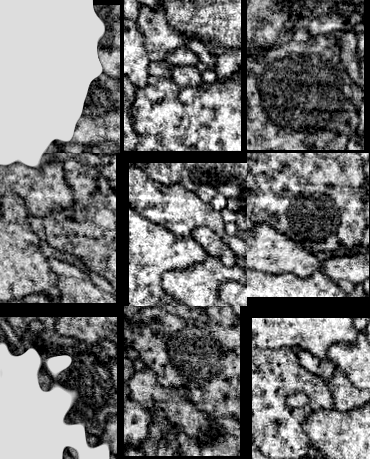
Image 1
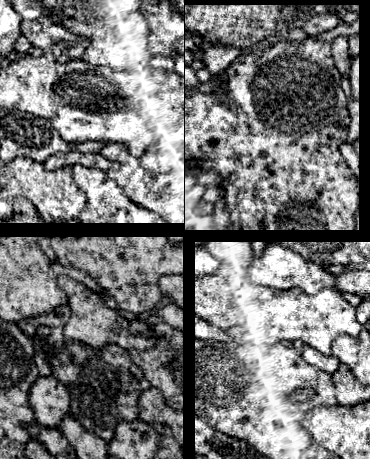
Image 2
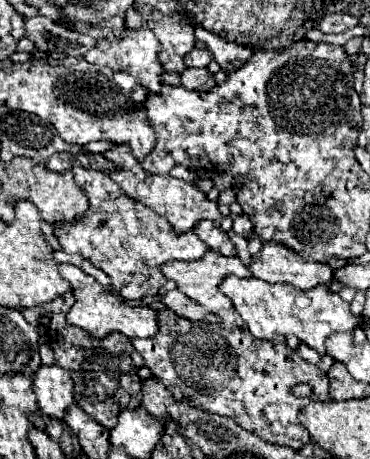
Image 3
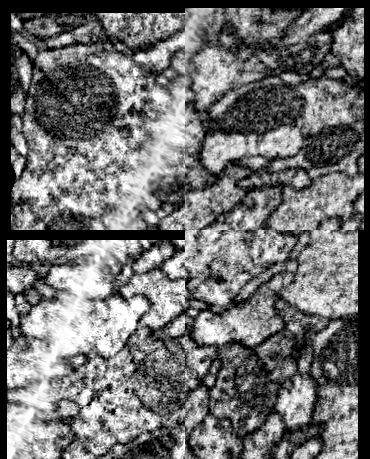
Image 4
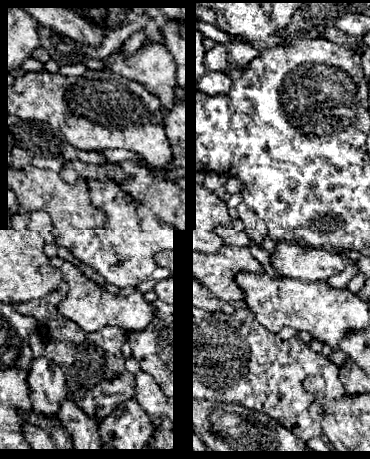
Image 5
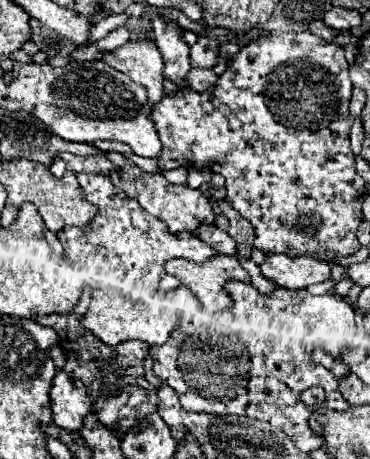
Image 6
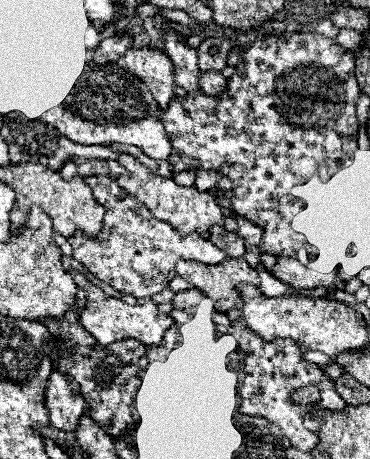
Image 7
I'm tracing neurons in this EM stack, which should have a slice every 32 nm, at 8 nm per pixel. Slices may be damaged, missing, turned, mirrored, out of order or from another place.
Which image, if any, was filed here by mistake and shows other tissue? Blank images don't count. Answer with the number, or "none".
none

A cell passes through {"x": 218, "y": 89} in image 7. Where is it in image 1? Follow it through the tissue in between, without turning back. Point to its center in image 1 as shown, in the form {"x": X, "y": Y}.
{"x": 185, "y": 77}

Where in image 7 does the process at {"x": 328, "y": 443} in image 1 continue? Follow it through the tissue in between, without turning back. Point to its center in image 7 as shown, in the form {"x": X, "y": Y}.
{"x": 362, "y": 441}

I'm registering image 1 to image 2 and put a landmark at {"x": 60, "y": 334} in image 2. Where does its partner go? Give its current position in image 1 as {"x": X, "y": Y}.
{"x": 54, "y": 331}

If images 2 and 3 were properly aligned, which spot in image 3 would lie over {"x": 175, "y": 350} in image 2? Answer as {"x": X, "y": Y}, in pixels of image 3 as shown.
{"x": 176, "y": 336}

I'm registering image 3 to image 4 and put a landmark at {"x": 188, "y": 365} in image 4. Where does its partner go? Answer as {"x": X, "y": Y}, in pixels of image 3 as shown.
{"x": 165, "y": 358}

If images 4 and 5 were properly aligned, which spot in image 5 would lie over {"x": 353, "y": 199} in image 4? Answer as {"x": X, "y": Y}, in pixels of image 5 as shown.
{"x": 14, "y": 191}

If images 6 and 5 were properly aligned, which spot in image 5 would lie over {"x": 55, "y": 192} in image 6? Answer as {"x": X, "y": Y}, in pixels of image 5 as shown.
{"x": 70, "y": 201}

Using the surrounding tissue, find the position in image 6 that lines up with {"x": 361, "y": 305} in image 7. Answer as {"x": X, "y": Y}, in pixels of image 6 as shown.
{"x": 354, "y": 303}

